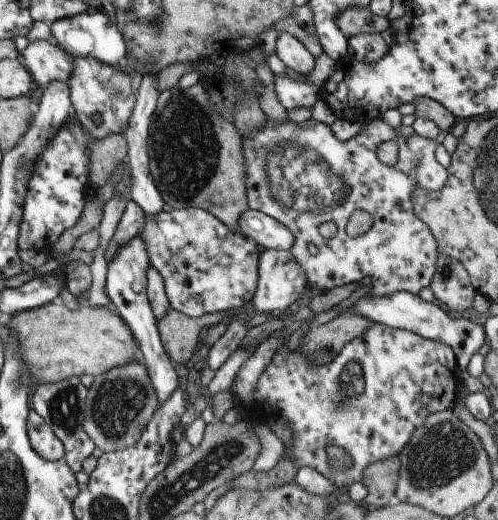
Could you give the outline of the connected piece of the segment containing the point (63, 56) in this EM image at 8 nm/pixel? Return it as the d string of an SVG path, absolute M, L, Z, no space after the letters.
M33 40L29 42L23 51L21 61L25 64L28 72L39 87L46 88L51 82L63 82L69 87L68 81L74 70L74 56L67 50L64 50L58 44L47 40Z

